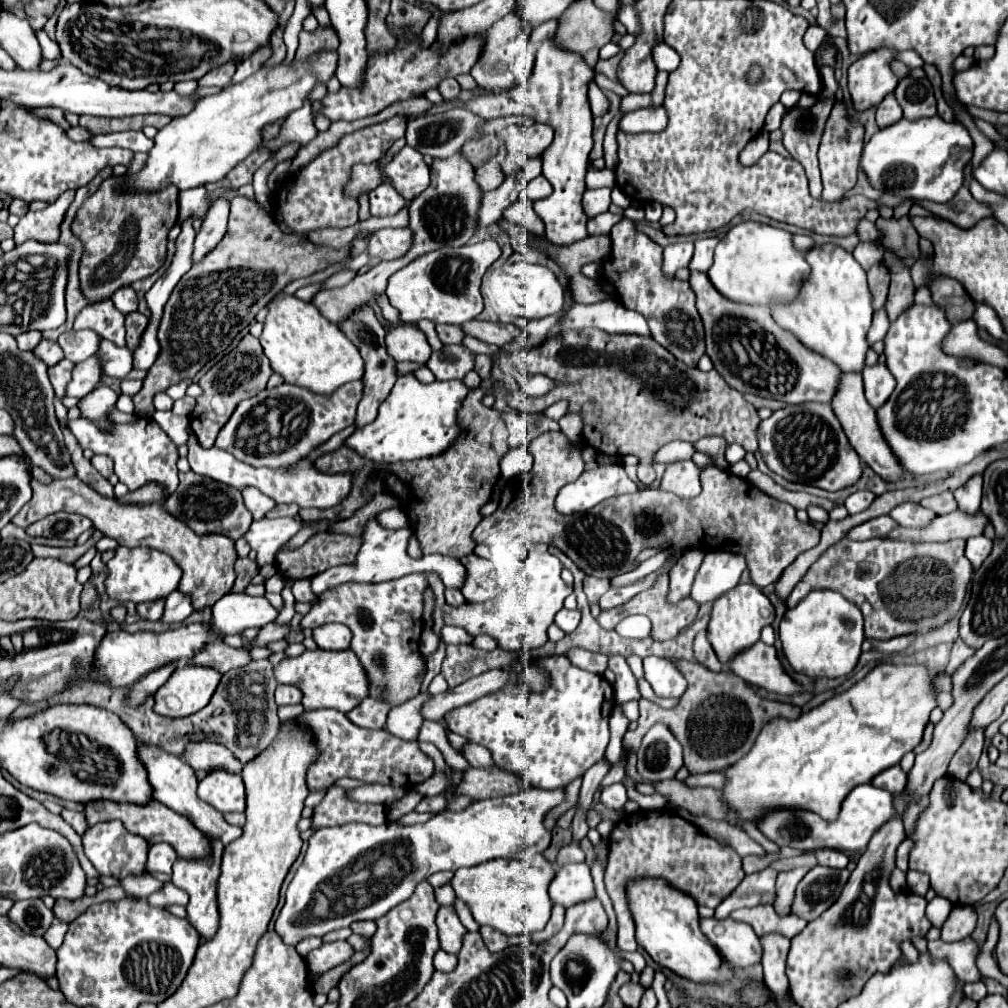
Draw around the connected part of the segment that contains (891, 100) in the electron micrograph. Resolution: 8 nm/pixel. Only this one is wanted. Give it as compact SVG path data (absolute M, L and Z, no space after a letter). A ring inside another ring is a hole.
M889 93L889 95L877 105L875 117L877 117L879 127L887 127L887 125L891 125L891 123L895 123L895 121L899 121L899 119L903 117L901 107L899 107L899 103L897 103L897 99L895 99L893 93Z

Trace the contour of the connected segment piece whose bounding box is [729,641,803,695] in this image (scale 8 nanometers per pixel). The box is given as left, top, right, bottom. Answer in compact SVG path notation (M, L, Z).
M763 641L753 645L753 649L741 653L741 657L735 657L729 669L735 675L739 675L743 681L761 687L769 693L777 693L777 695L803 693L803 687L787 675L785 667L777 657L775 647L769 647Z

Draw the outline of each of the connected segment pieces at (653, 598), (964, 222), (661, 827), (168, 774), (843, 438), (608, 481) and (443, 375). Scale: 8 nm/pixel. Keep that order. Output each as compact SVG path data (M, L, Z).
M661 573L655 581L655 585L647 591L641 591L639 595L635 595L631 601L627 601L625 605L619 605L619 607L613 607L609 611L601 611L599 615L599 625L603 629L615 629L615 625L623 619L623 617L629 617L629 615L647 615L653 623L653 631L651 631L651 637L657 639L657 641L667 641L667 639L673 639L677 637L685 627L689 627L695 619L697 619L697 611L699 611L699 603L695 603L691 597L685 597L681 599L679 603L669 603L667 599L667 593L669 593L669 573Z
M965 185L957 191L957 195L949 203L933 203L933 201L917 201L917 199L909 199L909 201L929 209L931 213L941 215L943 219L959 227L973 227L979 219L991 215L991 209L985 203L977 203Z
M635 811L627 813L609 835L609 863L605 869L605 887L613 901L619 933L617 945L627 951L637 951L635 921L627 901L627 883L631 879L655 877L665 879L669 885L691 895L697 905L715 909L745 877L741 857L705 835L695 823L679 817L675 811Z
M141 743L141 757L143 757L147 773L149 773L149 783L153 785L153 799L155 801L159 801L159 803L167 805L169 809L173 809L175 813L187 817L205 837L221 841L223 845L229 845L231 841L241 837L241 833L243 833L241 827L229 825L217 809L213 809L211 805L207 805L205 801L201 801L197 797L195 771L183 759L173 757L171 753L165 753L165 751L161 751L157 747L151 747L151 745L145 745L145 743Z
M825 403L787 405L775 411L759 425L759 451L767 467L793 483L809 483L825 491L839 491L855 485L863 475L863 463L855 449L849 445L847 435Z
M621 463L599 465L597 469L583 471L577 481L567 483L557 495L557 511L577 513L595 507L597 503L623 493L635 493L637 485L627 477Z
M463 343L443 345L443 349L433 351L427 361L427 367L439 381L463 379L469 371L475 369L475 353Z

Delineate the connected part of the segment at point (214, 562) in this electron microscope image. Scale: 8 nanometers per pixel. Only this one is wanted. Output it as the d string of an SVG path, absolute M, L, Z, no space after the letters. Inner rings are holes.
M55 479L49 485L41 485L37 481L33 485L33 499L13 517L13 523L19 527L27 527L37 519L43 519L57 511L69 511L85 515L93 521L93 527L99 529L103 535L117 539L119 545L125 547L151 547L161 553L167 553L183 571L179 581L179 591L191 597L191 605L195 611L211 607L221 595L225 595L235 581L233 563L237 559L233 541L225 535L195 535L185 523L169 517L161 503L153 505L121 505L117 499L101 497L89 485L73 479Z

